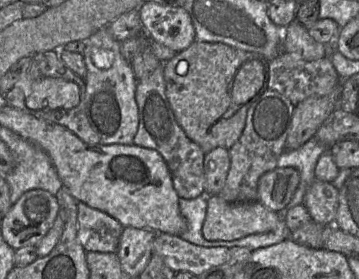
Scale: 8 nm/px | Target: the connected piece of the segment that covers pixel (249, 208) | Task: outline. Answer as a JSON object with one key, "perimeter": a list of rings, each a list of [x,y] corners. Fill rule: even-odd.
{"perimeter":[[[218,195],[208,197],[202,233],[209,241],[232,241],[274,231],[284,220],[260,202],[231,203]]]}

